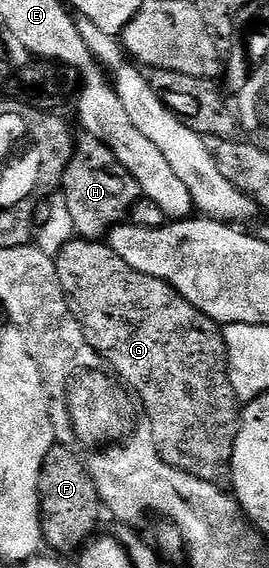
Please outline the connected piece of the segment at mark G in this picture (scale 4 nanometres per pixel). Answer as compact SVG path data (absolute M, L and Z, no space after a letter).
M73 239L54 260L58 283L86 339L100 354L103 364L133 394L136 392L140 396L139 404L152 425L161 459L206 483L223 486L232 476L234 443L242 412L234 387L228 382L228 348L223 328L198 311L198 307L182 299L182 295L162 279L142 275L134 271L134 267L122 263L106 243Z

